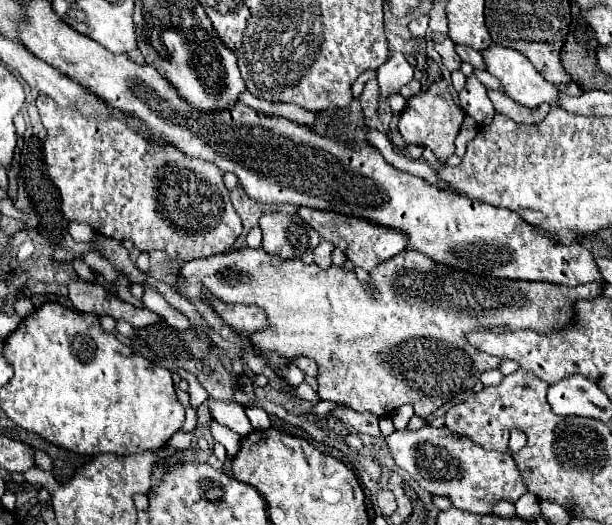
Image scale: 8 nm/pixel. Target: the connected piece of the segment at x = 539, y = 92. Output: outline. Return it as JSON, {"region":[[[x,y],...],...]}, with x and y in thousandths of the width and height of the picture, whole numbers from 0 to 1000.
{"region":[[[801,86],[797,93],[788,97],[788,109],[791,109],[791,120],[794,120],[794,135],[817,150],[824,177],[833,189],[840,189],[843,196],[859,200],[866,208],[886,200],[886,196],[908,200],[908,192],[912,192],[912,185],[908,185],[912,170],[902,158],[889,154],[886,143],[879,143],[879,135],[873,131],[873,124],[866,124],[866,116],[859,116],[859,109],[853,109],[853,101],[846,101],[843,93],[827,93],[827,90]]]}

